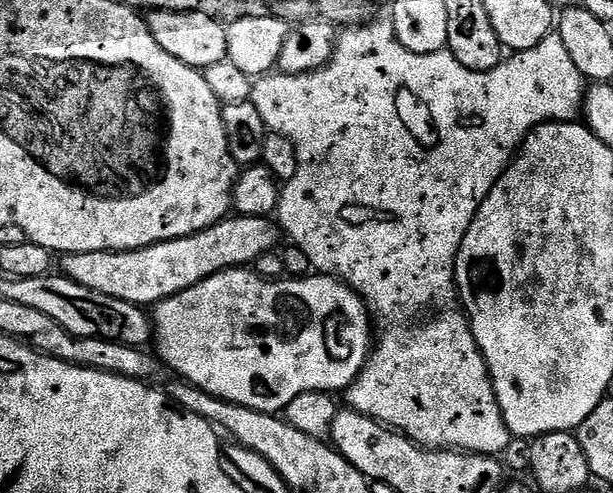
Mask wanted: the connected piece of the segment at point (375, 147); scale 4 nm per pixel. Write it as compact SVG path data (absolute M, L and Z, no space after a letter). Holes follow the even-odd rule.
M374 19L367 25L358 25L356 27L349 27L344 30L345 33L336 38L335 48L333 51L333 58L329 61L328 65L323 69L316 69L313 73L283 73L278 72L276 75L266 75L256 82L257 85L253 89L253 96L251 96L251 102L258 109L259 115L262 116L263 123L265 124L266 130L270 134L277 134L279 136L285 136L287 139L294 144L295 151L298 155L298 170L295 172L295 177L291 180L284 182L283 188L281 189L281 198L277 204L277 212L275 214L275 220L284 236L286 238L290 237L292 244L296 248L303 251L303 255L307 255L310 266L318 274L324 275L326 277L336 277L337 280L342 281L345 285L350 285L350 287L356 291L359 296L365 301L365 304L369 307L370 314L382 317L389 325L397 325L394 329L385 329L382 333L379 333L379 344L370 352L369 360L366 361L365 366L361 368L361 374L358 375L357 380L349 386L348 389L344 390L343 397L346 397L348 408L354 409L359 415L367 415L371 419L375 419L380 425L388 425L390 429L401 433L405 437L410 437L414 443L421 446L423 449L452 449L454 451L460 451L462 453L483 453L487 457L497 457L501 455L501 452L508 447L509 441L511 442L511 434L507 423L503 419L503 415L499 411L499 403L497 402L497 396L493 390L493 380L489 378L489 368L485 365L485 360L483 355L479 351L479 347L475 343L475 335L471 331L469 326L469 319L465 316L464 312L460 308L457 309L445 309L448 307L452 301L456 302L458 300L459 294L455 284L455 278L453 272L455 271L455 263L457 262L457 252L459 247L463 243L463 235L467 235L467 231L471 227L471 223L475 219L475 215L479 211L479 207L483 203L483 199L487 199L487 195L491 191L491 187L495 187L495 183L499 180L502 175L505 174L505 168L513 162L513 158L517 156L521 144L523 144L529 137L529 132L532 129L537 129L541 125L548 125L550 121L571 121L576 122L578 118L582 116L583 106L585 103L585 94L587 92L587 82L584 77L581 76L579 67L575 67L575 62L571 59L571 54L568 53L567 47L563 44L563 39L557 32L552 32L548 37L543 39L543 43L539 43L534 49L526 49L524 51L518 52L516 55L510 59L502 60L499 67L495 67L491 71L486 73L480 73L479 71L471 71L467 67L463 67L463 63L459 63L459 59L455 59L452 53L446 51L444 53L432 53L431 55L415 55L415 51L407 51L407 47L403 47L403 43L399 43L399 39L395 35L393 30L392 20L385 19L385 21L380 21L380 19ZM420 313L441 313L438 317L429 317L425 321L425 325L421 325L418 329L408 329L407 326L401 325L404 321L409 321L412 317L417 317Z

